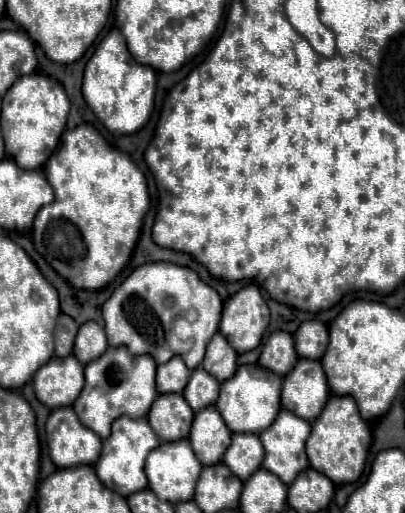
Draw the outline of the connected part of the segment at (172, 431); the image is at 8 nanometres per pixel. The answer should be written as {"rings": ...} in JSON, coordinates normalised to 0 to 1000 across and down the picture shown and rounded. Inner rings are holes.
{"rings":[[[390,754],[388,756],[388,774],[385,782],[375,786],[375,797],[368,799],[365,805],[365,821],[370,821],[370,832],[380,836],[380,844],[400,856],[400,860],[440,860],[440,856],[459,856],[464,852],[464,844],[469,844],[469,828],[474,828],[474,817],[479,817],[479,801],[469,797],[469,789],[459,786],[459,778],[449,778],[449,766],[390,766]]]}

